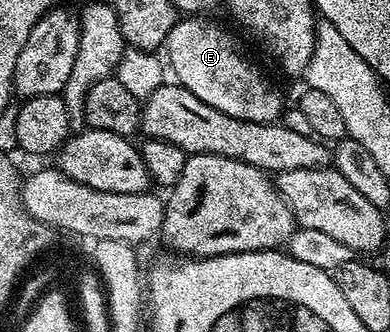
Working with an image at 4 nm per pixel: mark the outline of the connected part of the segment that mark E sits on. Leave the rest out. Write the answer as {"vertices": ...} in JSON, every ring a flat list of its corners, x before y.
{"vertices":[[188,16,170,28,170,36,163,49,168,50,166,62,171,77,173,74,179,85,194,92,194,96,210,104,210,108,226,112,226,116,251,122,276,122,286,106,279,92,236,51,235,40,222,27,200,20,199,17]]}

